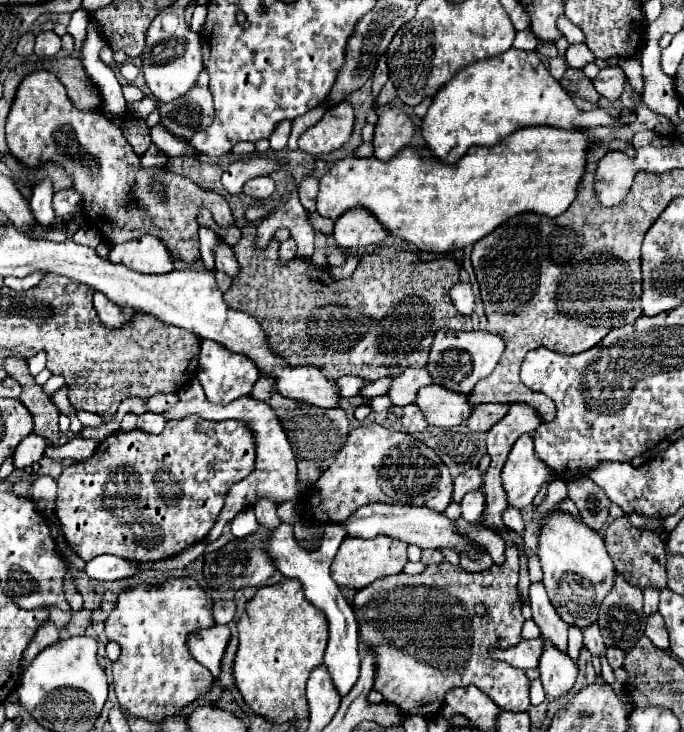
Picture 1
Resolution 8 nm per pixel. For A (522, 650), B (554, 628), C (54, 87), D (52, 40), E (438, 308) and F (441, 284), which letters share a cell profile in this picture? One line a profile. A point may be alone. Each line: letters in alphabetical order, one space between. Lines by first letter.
A
B
C
D
E F

